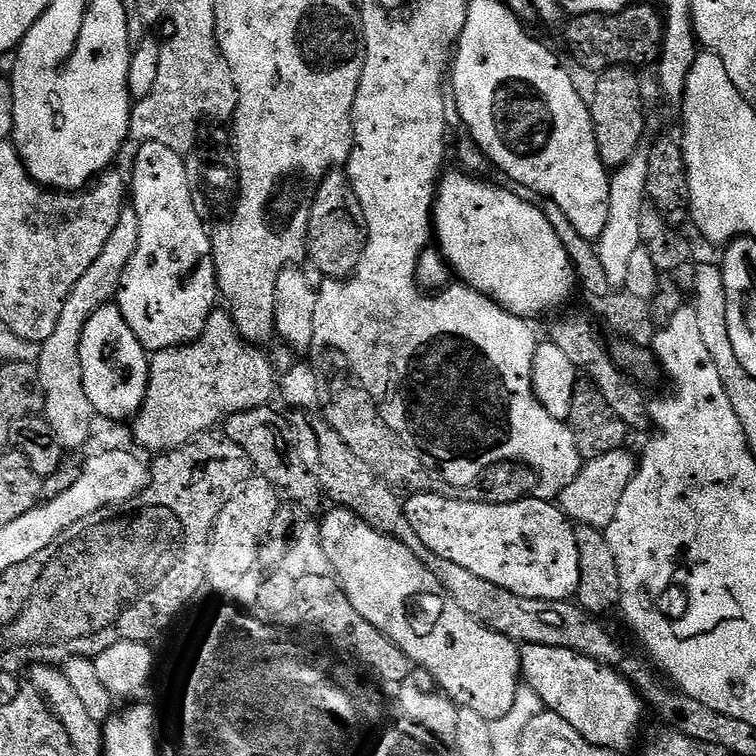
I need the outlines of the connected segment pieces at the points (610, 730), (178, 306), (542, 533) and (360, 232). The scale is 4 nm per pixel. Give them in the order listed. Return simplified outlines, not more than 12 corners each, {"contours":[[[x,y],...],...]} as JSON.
{"contours":[[[525,644],[520,675],[586,742],[624,754],[646,705],[619,670]],[[140,144],[114,303],[145,352],[204,333],[212,237],[185,157]],[[403,501],[438,558],[572,600],[576,528],[555,503]],[[347,171],[310,210],[307,259],[343,280],[362,262],[366,214]]]}

